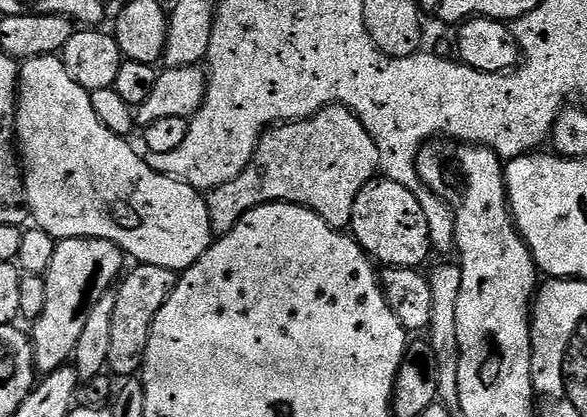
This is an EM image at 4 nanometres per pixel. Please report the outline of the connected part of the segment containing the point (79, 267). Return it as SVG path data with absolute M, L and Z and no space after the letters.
M60 239L56 242L53 265L49 265L45 276L45 309L41 317L34 320L32 327L35 328L29 331L31 348L35 354L35 370L40 376L53 373L56 368L68 366L72 362L92 302L116 286L125 271L123 262L123 251L113 241Z

